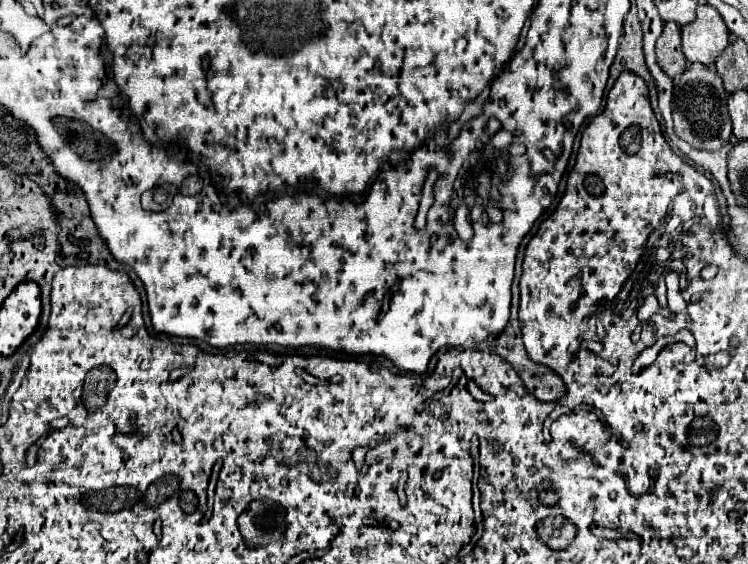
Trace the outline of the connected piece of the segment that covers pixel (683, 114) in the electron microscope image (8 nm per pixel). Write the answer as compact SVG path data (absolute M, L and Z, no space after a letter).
M691 63L685 73L675 79L673 89L673 119L675 133L693 145L695 149L721 149L731 139L731 117L727 113L727 93L723 87L723 79L717 75L713 67L703 63Z

